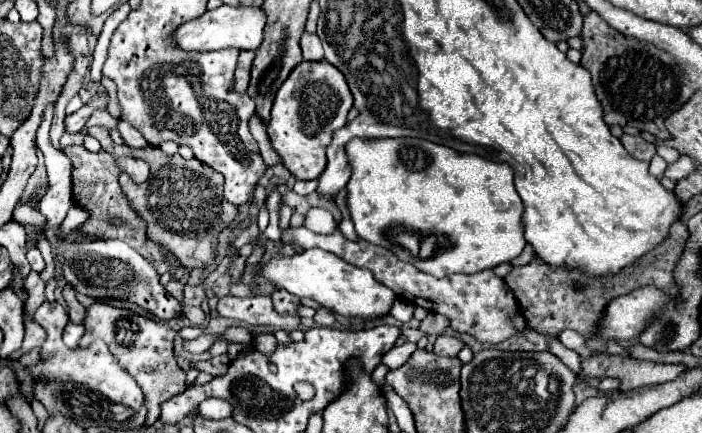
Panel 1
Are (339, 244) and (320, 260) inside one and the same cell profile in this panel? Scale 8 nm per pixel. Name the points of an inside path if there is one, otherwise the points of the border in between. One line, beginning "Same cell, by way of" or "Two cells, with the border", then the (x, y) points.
Two cells, with the border (304, 249), (319, 248), (329, 251), (329, 253), (334, 253), (343, 261), (355, 267), (367, 268), (379, 282)

